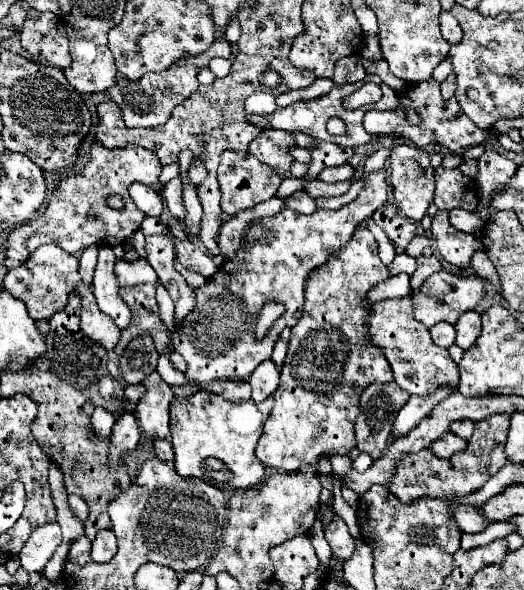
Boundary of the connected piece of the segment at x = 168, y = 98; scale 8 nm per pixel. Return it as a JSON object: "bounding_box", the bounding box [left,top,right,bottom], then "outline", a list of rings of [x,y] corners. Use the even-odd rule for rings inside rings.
{"bounding_box":[108,37,232,127],"outline":[[[218,37],[210,45],[208,51],[204,51],[200,55],[180,57],[176,63],[172,63],[168,69],[164,69],[160,73],[146,73],[138,81],[120,79],[114,87],[110,87],[108,95],[110,95],[110,99],[114,99],[122,107],[126,127],[158,127],[158,125],[164,125],[168,121],[172,109],[176,105],[180,105],[182,101],[186,101],[198,89],[198,85],[200,85],[196,79],[198,71],[202,67],[206,67],[212,57],[230,57],[230,53],[232,53],[230,43],[224,37]]]}

